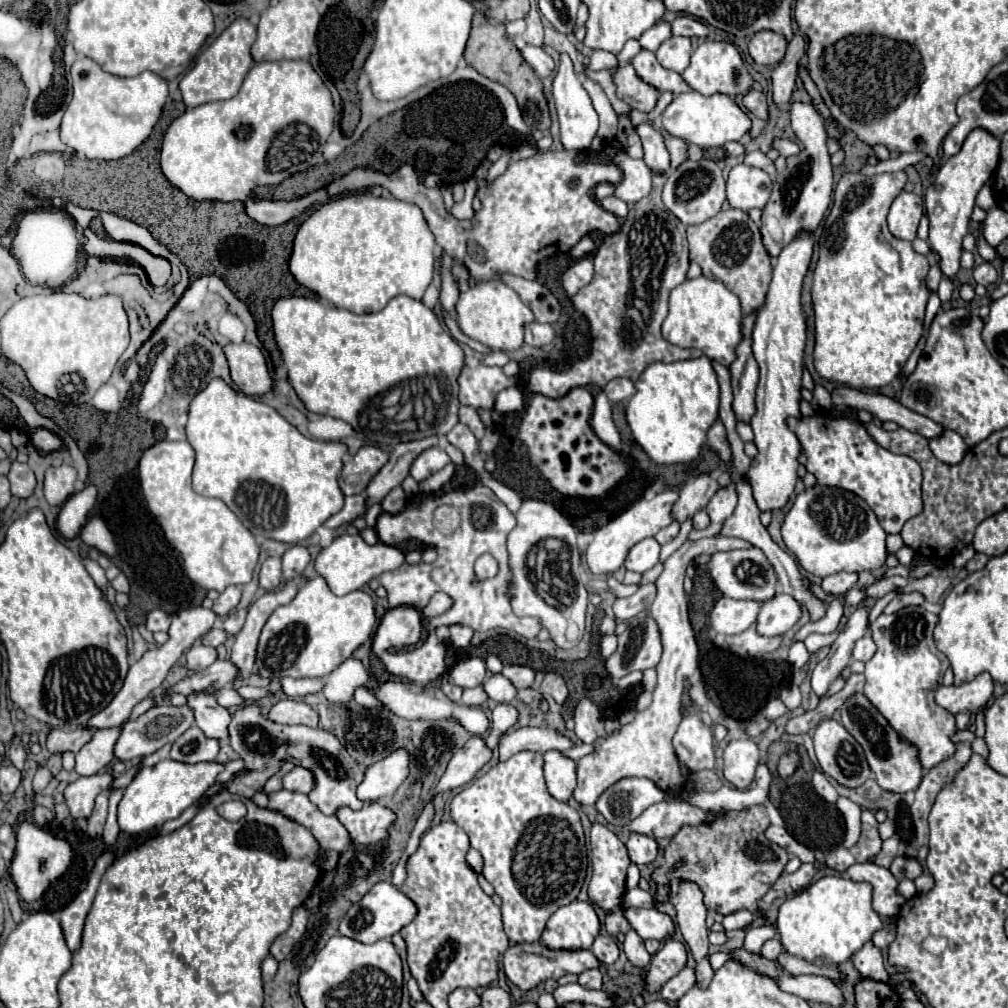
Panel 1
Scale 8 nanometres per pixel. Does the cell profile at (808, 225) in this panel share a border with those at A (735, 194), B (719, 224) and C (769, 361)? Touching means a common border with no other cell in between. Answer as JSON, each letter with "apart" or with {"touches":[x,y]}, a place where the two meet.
{"A":{"touches":[770,194]},"B":{"touches":[763,243]},"C":{"touches":[791,242]}}

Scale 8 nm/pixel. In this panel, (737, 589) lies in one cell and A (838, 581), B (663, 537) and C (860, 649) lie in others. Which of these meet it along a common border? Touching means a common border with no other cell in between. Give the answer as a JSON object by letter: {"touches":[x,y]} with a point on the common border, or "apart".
{"A":"apart","B":"apart","C":"apart"}

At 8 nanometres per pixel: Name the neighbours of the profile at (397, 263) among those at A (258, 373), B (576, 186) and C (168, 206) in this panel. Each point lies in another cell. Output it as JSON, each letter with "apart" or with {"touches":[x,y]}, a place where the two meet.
{"A":"apart","B":{"touches":[421,212]},"C":{"touches":[290,256]}}

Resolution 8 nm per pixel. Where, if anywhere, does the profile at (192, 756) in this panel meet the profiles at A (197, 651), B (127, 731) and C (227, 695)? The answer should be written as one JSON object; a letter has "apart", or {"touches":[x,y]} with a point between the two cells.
{"A":"apart","B":{"touches":[182,732]},"C":"apart"}

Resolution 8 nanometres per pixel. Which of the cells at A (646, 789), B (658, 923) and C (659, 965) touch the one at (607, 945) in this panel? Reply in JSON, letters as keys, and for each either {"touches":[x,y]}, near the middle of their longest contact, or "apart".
{"A":"apart","B":"apart","C":"apart"}

